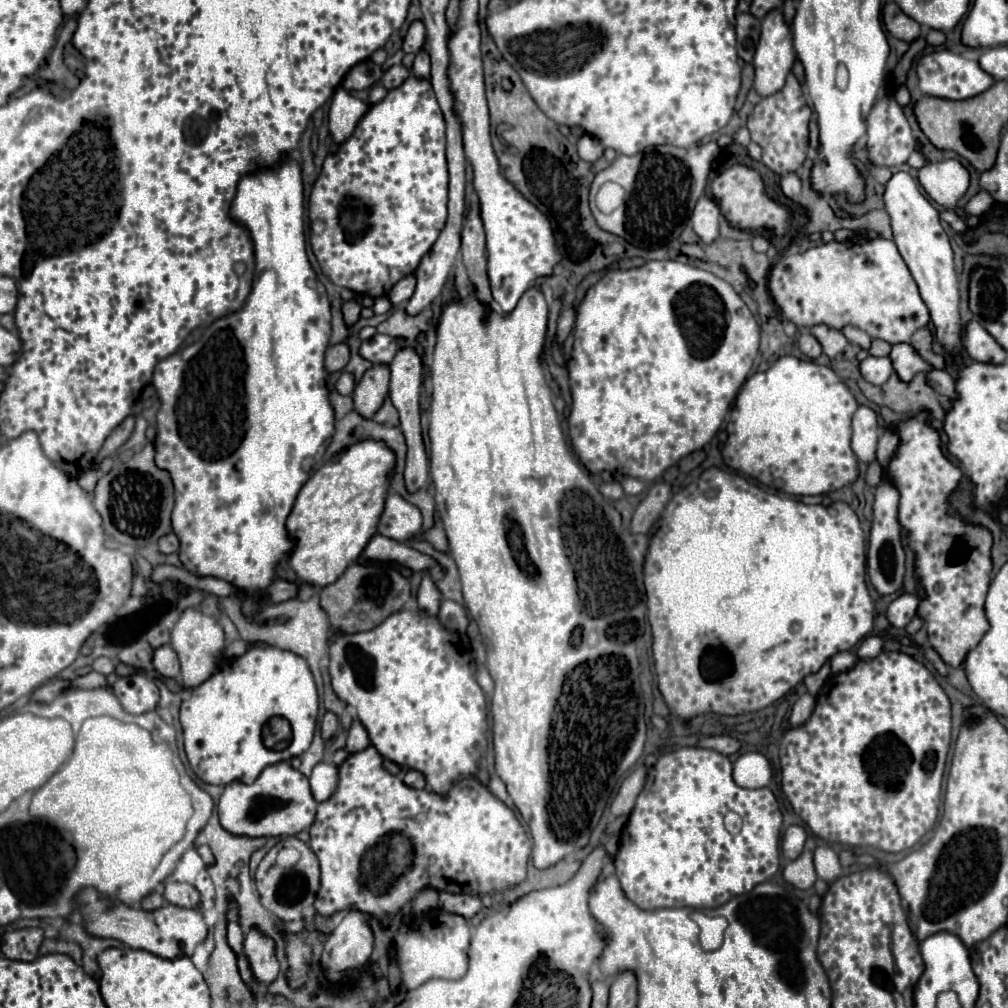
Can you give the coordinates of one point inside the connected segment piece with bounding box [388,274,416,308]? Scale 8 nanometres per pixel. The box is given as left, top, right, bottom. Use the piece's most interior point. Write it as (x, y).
(403, 290)

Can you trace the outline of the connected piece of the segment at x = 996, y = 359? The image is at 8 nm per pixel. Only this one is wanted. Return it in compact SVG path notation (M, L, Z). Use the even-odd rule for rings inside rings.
M972 320L966 326L964 344L966 344L968 356L976 362L1002 364L1006 360L1006 350L976 320Z

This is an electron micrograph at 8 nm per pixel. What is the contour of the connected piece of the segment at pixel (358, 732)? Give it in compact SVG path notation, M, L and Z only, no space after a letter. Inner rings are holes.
M354 720L352 722L352 728L348 730L348 742L346 742L346 752L348 754L356 754L356 752L362 752L370 746L370 740L368 740L368 734L364 730L364 726Z

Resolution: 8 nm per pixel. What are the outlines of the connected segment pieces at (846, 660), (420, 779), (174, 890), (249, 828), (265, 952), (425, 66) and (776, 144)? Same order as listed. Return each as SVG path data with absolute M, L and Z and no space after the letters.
M840 652L840 654L836 654L836 656L830 660L830 664L832 664L832 672L834 672L834 674L844 672L844 670L852 668L856 660L858 660L858 658L856 658L852 652Z
M408 770L408 772L406 772L406 776L404 776L404 784L410 786L410 788L418 788L418 790L426 786L424 776L422 776L420 772L416 772L416 770Z
M168 882L164 890L166 902L182 908L196 908L200 904L200 892L192 884L180 884L180 882Z
M278 762L264 768L264 772L252 784L228 784L220 796L218 814L222 828L234 836L296 836L312 826L316 818L316 802L310 794L308 778L294 770L288 762Z
M250 928L250 932L246 934L244 954L248 956L250 968L258 982L270 984L278 976L280 966L276 960L276 944L258 928Z
M420 50L420 52L416 54L416 60L414 60L414 66L412 66L412 72L414 72L416 76L424 76L424 78L430 76L430 56L428 56L426 50Z
M788 74L786 84L780 92L762 98L752 114L748 116L748 130L752 142L756 142L762 148L762 162L776 172L778 176L784 176L788 172L796 172L804 160L808 158L808 122L810 122L810 108L806 106L806 100L802 96L802 88L794 74Z

